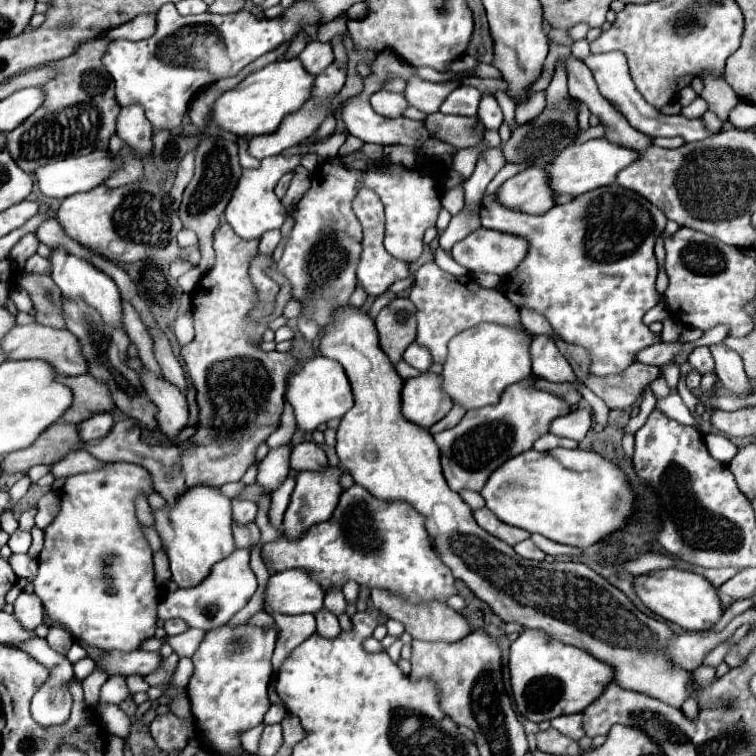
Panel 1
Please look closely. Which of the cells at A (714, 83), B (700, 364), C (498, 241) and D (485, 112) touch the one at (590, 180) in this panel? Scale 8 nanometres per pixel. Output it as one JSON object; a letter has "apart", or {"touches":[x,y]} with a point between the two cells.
{"A":"apart","B":"apart","C":"apart","D":"apart"}

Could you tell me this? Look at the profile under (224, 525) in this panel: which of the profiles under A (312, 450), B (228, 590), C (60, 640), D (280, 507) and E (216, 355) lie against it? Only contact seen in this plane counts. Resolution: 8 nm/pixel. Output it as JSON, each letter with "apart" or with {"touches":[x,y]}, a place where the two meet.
{"A":"apart","B":{"touches":[209,572]},"C":"apart","D":"apart","E":{"touches":[194,486]}}

